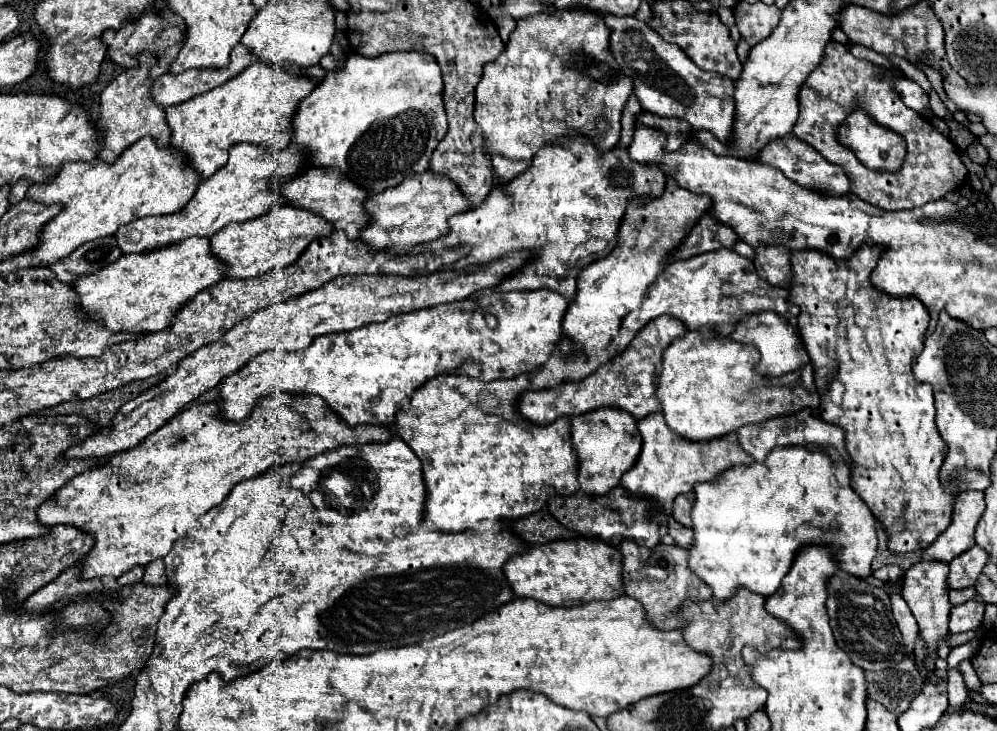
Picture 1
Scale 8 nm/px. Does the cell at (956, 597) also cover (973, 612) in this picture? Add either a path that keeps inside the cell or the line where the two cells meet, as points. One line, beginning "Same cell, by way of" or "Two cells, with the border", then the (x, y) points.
Two cells, with the border (951, 607), (954, 607), (954, 605), (962, 605), (962, 603), (966, 603), (966, 601), (970, 601), (970, 599), (974, 598)

